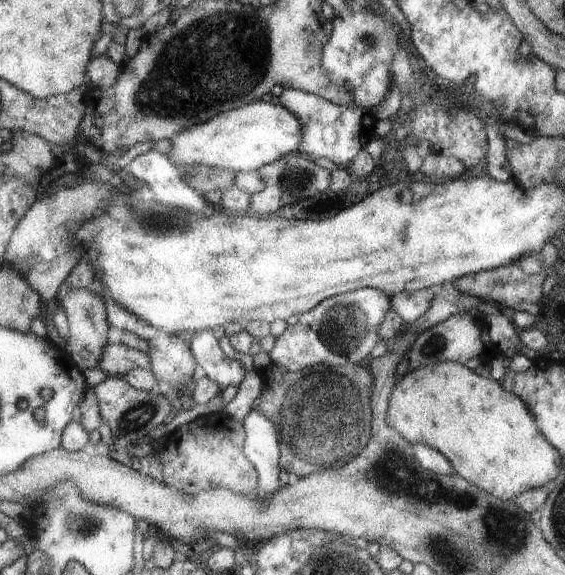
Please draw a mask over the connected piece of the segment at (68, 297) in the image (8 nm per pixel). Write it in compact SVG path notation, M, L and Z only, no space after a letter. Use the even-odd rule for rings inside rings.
M68 288L62 289L55 302L62 305L62 309L69 319L71 334L65 341L64 350L70 356L71 362L82 372L86 369L100 368L108 345L108 333L111 332L112 326L108 313L106 313L104 299L92 288L81 290L70 290Z

